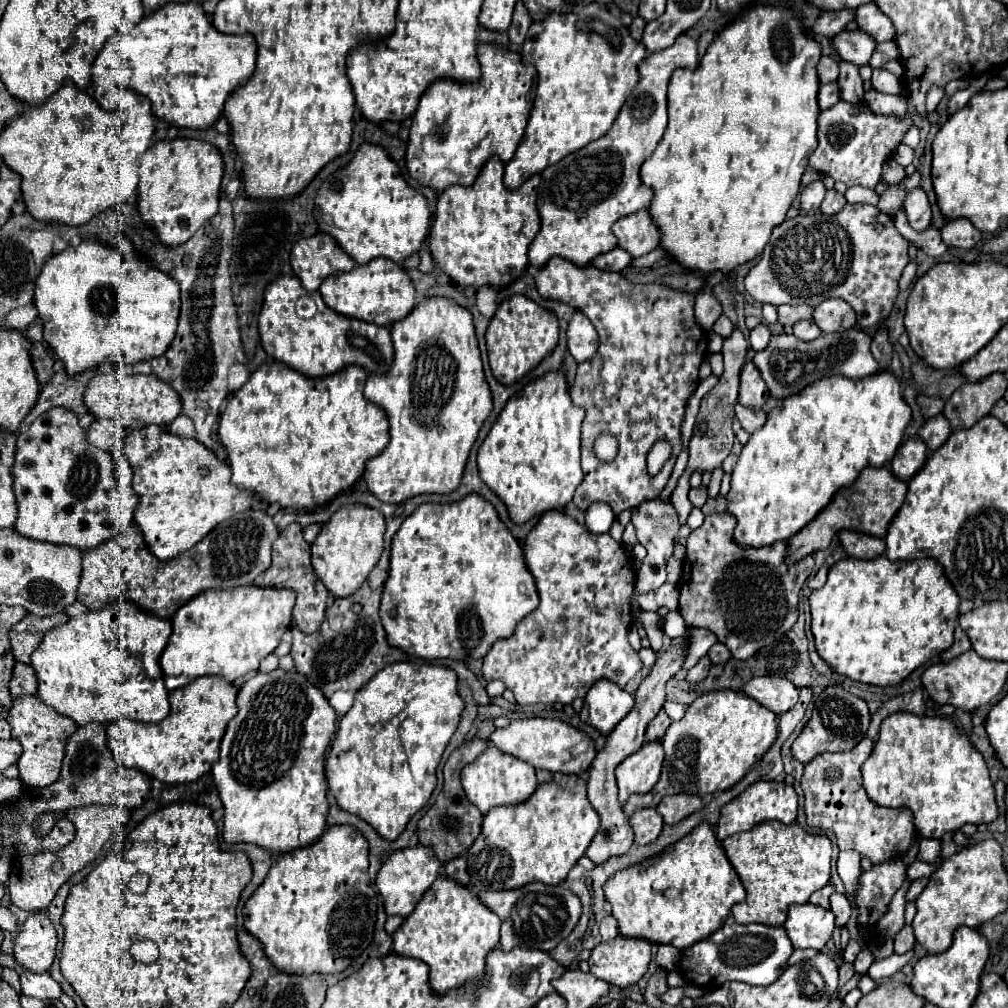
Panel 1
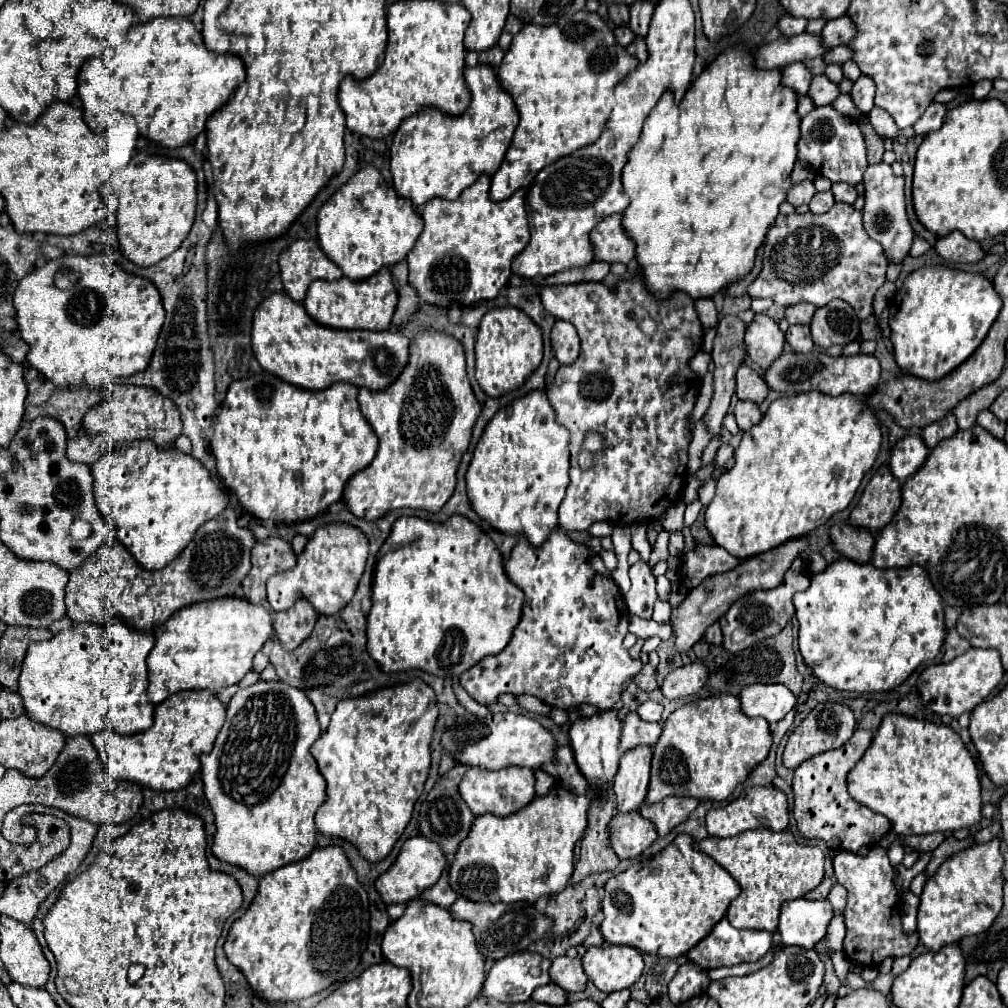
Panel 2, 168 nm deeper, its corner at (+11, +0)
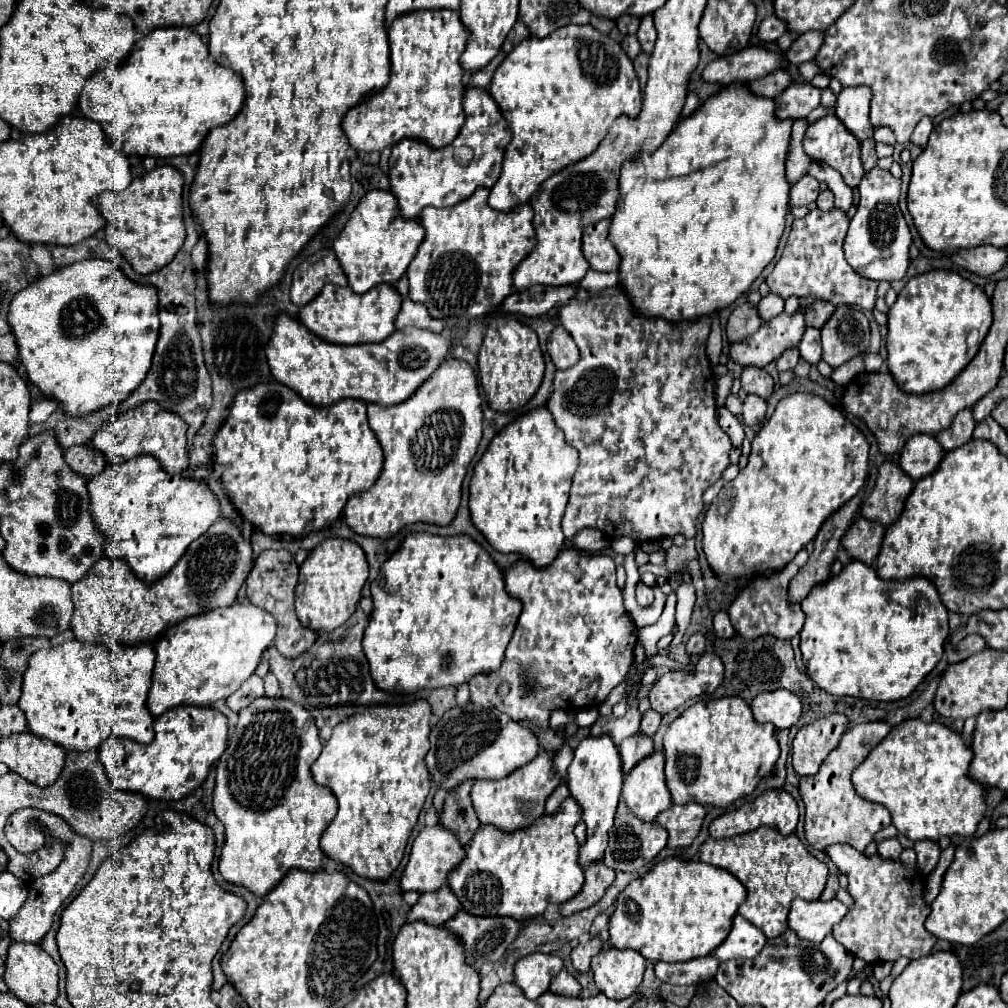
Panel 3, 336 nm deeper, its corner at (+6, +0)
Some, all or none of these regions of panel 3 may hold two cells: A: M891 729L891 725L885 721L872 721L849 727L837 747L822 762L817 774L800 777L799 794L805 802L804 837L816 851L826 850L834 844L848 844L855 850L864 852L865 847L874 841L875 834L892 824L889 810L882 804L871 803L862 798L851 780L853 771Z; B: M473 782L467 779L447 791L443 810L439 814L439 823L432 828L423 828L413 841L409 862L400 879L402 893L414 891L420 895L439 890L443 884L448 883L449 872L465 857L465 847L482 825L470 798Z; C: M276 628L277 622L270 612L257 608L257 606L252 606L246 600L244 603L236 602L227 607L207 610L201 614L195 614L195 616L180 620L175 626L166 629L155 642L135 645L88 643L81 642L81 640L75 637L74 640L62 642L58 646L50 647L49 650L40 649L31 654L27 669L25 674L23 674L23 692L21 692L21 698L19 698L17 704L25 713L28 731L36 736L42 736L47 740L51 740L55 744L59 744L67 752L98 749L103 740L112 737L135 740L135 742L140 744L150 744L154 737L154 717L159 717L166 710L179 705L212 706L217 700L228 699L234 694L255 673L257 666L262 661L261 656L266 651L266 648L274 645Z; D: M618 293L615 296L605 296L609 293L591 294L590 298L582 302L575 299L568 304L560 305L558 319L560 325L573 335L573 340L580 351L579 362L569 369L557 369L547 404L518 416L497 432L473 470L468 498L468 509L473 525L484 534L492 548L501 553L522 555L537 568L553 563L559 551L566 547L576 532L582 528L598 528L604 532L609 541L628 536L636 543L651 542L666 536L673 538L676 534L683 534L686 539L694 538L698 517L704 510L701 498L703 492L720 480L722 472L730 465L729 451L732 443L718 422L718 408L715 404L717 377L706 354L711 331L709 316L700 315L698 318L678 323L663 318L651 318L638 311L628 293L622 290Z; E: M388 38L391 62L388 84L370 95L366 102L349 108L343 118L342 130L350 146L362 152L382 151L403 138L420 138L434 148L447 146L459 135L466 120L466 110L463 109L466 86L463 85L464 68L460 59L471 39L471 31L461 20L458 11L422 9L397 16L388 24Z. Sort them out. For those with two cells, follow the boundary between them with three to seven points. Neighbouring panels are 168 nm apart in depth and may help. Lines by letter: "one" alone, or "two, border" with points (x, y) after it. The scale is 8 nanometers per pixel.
A: one
B: two, border (438, 824), (448, 829), (464, 848)
C: two, border (153, 642), (155, 658), (151, 684), (146, 697), (147, 709), (153, 717)
D: two, border (546, 405), (554, 424), (577, 452), (577, 465), (561, 518), (561, 531), (567, 543)
E: one

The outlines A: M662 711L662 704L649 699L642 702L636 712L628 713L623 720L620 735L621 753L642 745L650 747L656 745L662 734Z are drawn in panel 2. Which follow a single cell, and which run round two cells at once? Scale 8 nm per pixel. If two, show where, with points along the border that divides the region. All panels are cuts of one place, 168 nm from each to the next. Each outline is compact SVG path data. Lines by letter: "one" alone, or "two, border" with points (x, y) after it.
A: two, border (636, 711), (646, 721), (660, 723)

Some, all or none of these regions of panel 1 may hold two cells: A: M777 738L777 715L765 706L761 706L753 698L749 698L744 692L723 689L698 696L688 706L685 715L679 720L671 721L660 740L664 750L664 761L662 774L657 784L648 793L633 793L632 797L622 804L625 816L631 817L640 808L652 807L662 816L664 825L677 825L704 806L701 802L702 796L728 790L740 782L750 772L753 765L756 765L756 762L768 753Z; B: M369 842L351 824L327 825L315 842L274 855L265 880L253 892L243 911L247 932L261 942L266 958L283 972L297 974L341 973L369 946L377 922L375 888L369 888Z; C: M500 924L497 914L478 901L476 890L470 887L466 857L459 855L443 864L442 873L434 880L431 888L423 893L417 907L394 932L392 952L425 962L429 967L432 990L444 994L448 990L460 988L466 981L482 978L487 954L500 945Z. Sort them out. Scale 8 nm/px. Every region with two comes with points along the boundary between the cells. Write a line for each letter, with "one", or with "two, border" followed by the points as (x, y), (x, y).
A: two, border (700, 797), (693, 793), (673, 793), (666, 795), (655, 807)
B: one
C: two, border (442, 873), (444, 872), (464, 885), (469, 885)

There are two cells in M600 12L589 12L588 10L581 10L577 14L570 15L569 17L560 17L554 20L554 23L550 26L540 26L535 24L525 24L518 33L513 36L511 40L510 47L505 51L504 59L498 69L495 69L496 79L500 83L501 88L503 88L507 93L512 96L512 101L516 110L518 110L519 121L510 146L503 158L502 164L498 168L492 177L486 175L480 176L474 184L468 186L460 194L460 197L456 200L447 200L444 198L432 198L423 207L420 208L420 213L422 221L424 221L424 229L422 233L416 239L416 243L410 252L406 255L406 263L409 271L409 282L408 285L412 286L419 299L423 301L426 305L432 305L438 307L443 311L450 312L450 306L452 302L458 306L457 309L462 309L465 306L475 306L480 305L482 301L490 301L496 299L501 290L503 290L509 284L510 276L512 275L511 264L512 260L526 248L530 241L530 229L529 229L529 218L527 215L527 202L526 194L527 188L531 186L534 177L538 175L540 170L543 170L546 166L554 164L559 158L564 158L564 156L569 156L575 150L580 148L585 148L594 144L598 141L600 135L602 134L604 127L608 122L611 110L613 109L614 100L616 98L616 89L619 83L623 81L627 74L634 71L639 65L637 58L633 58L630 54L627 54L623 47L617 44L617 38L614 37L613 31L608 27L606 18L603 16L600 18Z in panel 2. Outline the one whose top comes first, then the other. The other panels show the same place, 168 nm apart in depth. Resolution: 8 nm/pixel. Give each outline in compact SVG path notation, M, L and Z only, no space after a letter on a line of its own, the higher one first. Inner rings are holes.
M583 9L577 14L554 20L550 26L525 24L513 36L495 74L501 88L512 96L519 121L502 164L491 177L489 196L493 202L510 199L516 190L527 189L540 170L600 138L613 109L619 83L639 65L637 58L617 44L606 18L603 16L602 20L600 15L600 12Z
M482 175L474 184L463 190L456 200L432 198L420 208L424 229L405 259L409 271L407 284L416 290L419 299L426 305L447 312L450 312L452 302L458 306L457 309L480 305L482 301L496 299L501 290L509 284L512 260L530 241L527 189L516 190L510 199L493 202L489 196L490 185L491 177Z

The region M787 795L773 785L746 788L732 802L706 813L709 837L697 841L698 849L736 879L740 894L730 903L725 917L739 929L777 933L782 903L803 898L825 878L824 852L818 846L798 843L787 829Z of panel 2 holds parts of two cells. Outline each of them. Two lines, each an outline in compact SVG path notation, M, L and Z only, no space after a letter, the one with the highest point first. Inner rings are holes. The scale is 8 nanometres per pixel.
M773 785L746 788L738 798L727 806L713 808L706 813L705 827L708 835L716 838L727 838L756 828L769 828L771 831L787 830L789 806L786 797L787 795L782 790Z
M756 828L727 838L709 836L696 843L703 854L714 859L738 882L741 892L730 903L725 917L728 918L730 924L739 929L766 930L766 932L777 933L782 903L786 900L803 898L807 892L818 887L825 878L824 852L818 846L798 843L796 837L788 829L771 831L769 828Z

